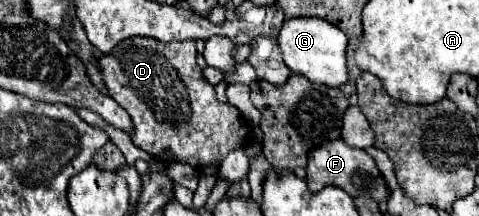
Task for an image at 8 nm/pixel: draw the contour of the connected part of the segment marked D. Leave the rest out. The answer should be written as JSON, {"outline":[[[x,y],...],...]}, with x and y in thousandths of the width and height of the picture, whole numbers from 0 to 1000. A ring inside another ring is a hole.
{"outline":[[[276,176],[246,204],[242,241],[213,259],[205,287],[230,444],[280,565],[276,657],[313,722],[355,685],[376,750],[422,787],[443,741],[463,741],[480,694],[514,667],[518,583],[493,491],[451,463],[447,407],[426,370],[409,296],[405,185],[334,194]]]}

